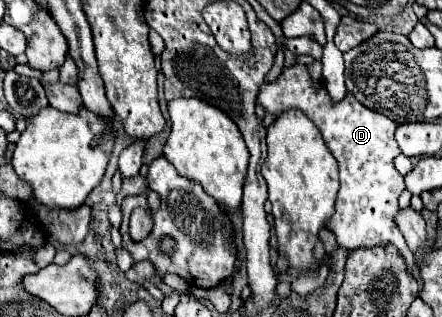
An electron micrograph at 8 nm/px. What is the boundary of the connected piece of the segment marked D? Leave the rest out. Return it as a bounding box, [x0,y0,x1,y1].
[257,66,415,272]

